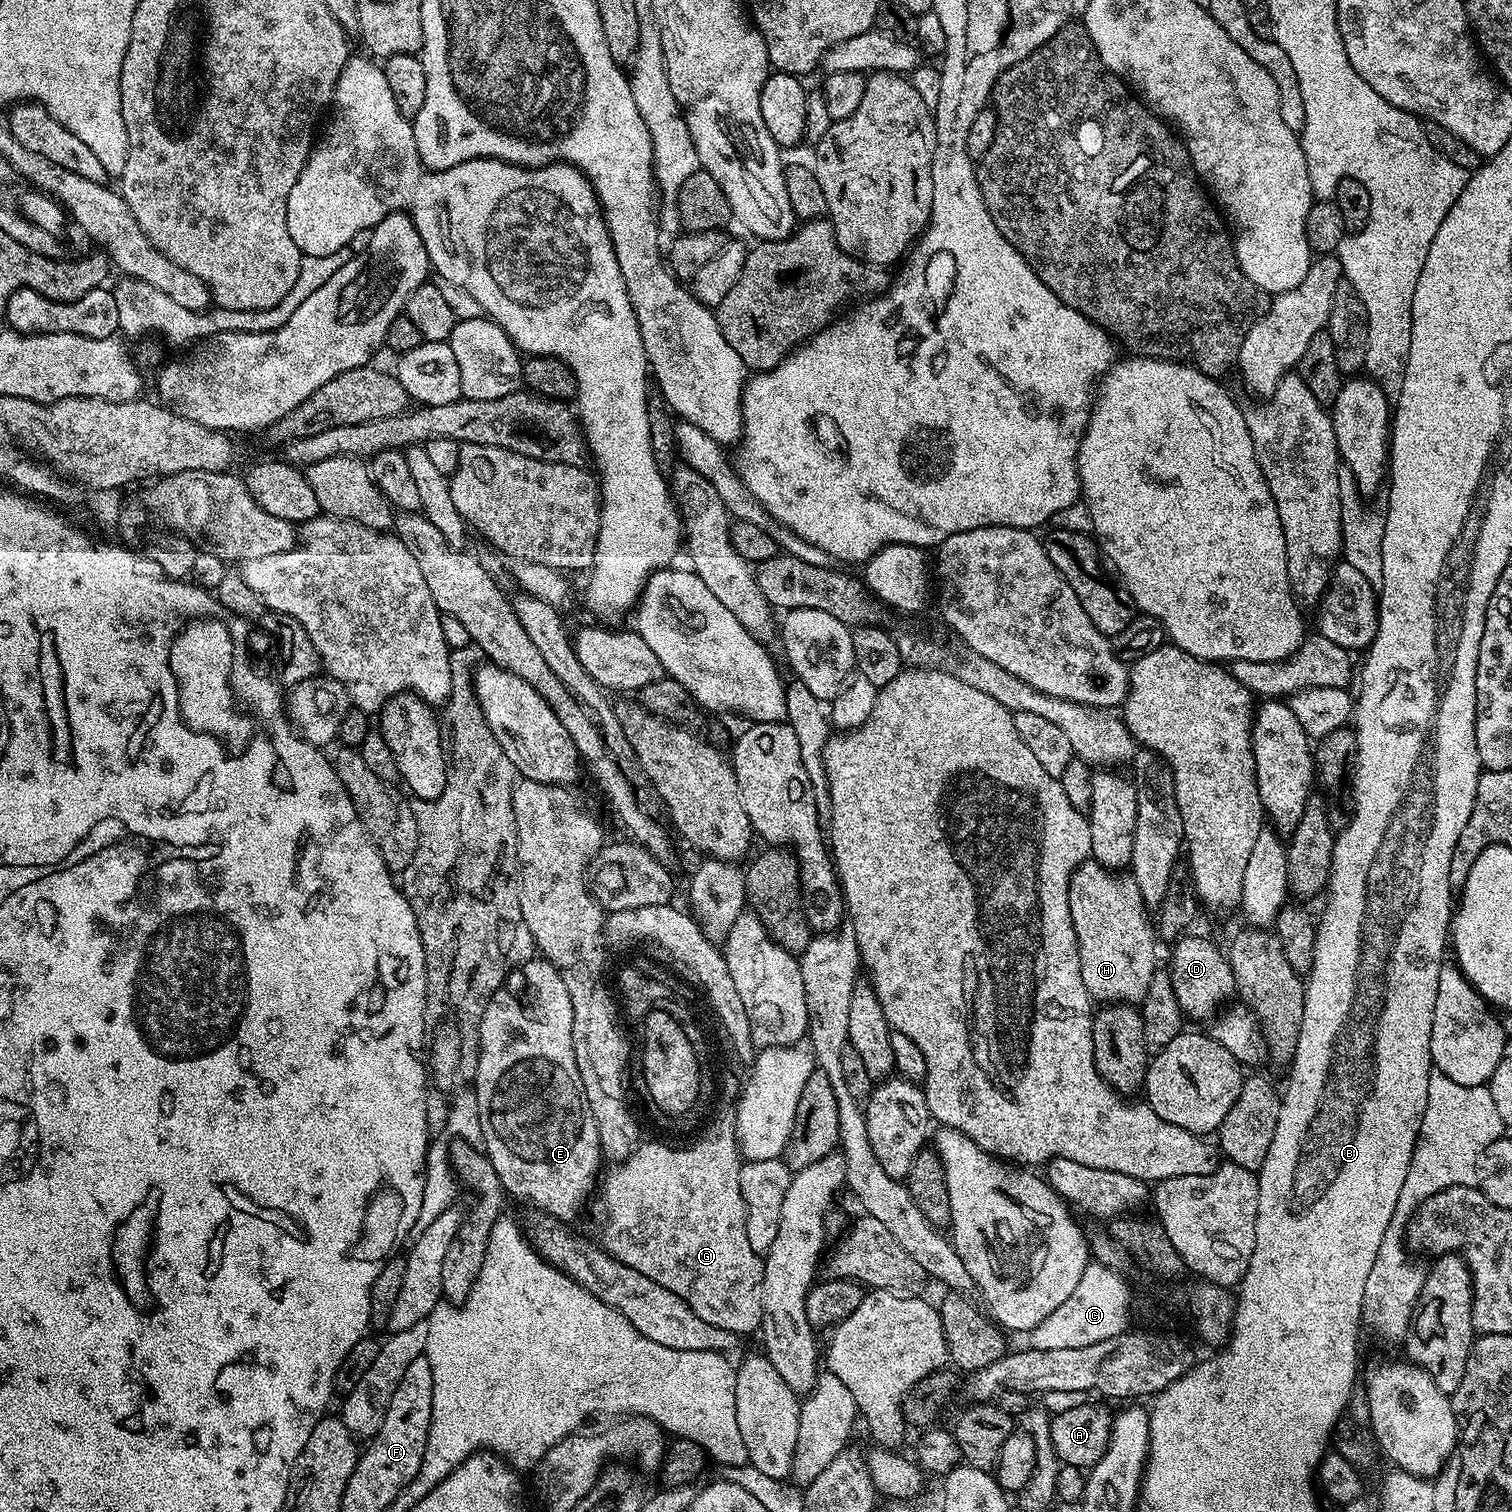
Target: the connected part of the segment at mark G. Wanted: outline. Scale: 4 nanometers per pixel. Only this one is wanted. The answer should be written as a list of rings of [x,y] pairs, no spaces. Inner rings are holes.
[[[731,1123],[719,1126],[712,1134],[707,1135],[698,1145],[678,1148],[670,1152],[667,1148],[649,1147],[644,1151],[637,1152],[635,1155],[625,1158],[622,1162],[616,1162],[611,1165],[612,1169],[608,1173],[603,1173],[602,1179],[598,1184],[598,1196],[600,1192],[600,1208],[604,1211],[604,1221],[600,1224],[600,1237],[598,1243],[608,1255],[612,1256],[618,1262],[638,1270],[646,1278],[654,1278],[658,1286],[666,1286],[702,1322],[710,1326],[718,1326],[722,1330],[730,1330],[738,1334],[741,1338],[747,1337],[747,1332],[756,1332],[762,1322],[762,1278],[764,1277],[764,1261],[762,1257],[750,1247],[750,1238],[746,1238],[746,1206],[742,1202],[742,1190],[738,1186],[738,1174],[742,1163],[741,1146],[737,1143],[737,1137]]]

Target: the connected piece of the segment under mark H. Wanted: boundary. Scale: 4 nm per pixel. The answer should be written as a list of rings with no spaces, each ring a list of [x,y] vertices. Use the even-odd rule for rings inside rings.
[[[1089,858],[1077,866],[1068,887],[1070,922],[1074,922],[1074,934],[1078,942],[1078,958],[1082,970],[1082,986],[1088,995],[1101,1005],[1139,1005],[1146,990],[1150,990],[1150,978],[1158,971],[1156,964],[1157,933],[1153,921],[1148,921],[1149,909],[1138,890],[1138,882],[1130,874],[1117,874],[1113,869],[1104,868]]]

